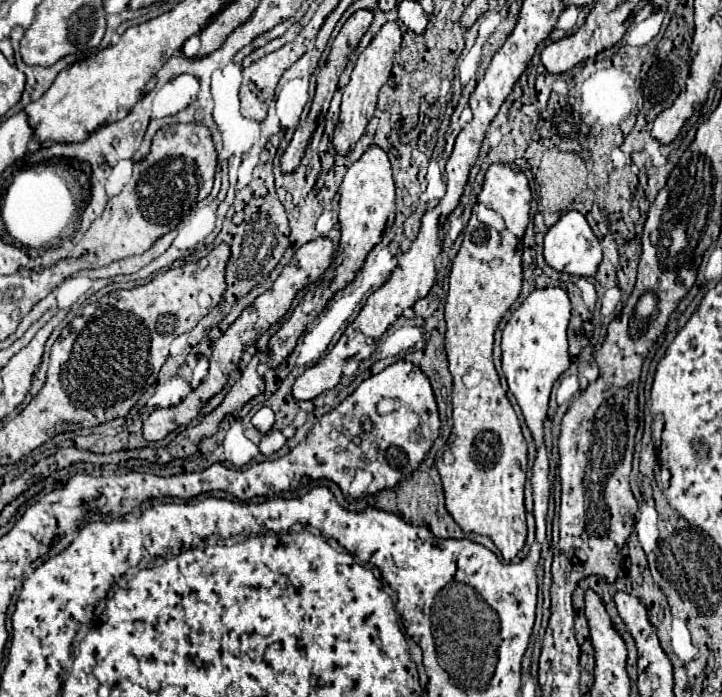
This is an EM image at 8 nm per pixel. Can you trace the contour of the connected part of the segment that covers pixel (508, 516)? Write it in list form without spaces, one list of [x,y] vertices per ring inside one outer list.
[[[490,165],[490,169],[486,171],[486,177],[484,177],[484,185],[482,185],[482,191],[478,195],[478,203],[486,205],[488,209],[494,209],[502,219],[504,219],[504,229],[502,231],[496,231],[494,227],[488,227],[484,223],[480,223],[478,219],[470,219],[468,221],[468,227],[464,231],[464,241],[462,241],[462,247],[458,251],[458,255],[454,257],[454,263],[450,269],[450,291],[448,291],[448,299],[446,299],[446,311],[444,311],[444,317],[446,317],[446,353],[448,353],[449,371],[454,377],[454,387],[452,387],[452,419],[454,419],[454,427],[452,427],[452,433],[448,437],[448,447],[450,447],[450,453],[454,455],[454,463],[452,465],[439,464],[439,457],[436,459],[436,467],[442,479],[442,487],[445,497],[445,506],[448,509],[448,513],[452,515],[452,519],[460,525],[462,531],[472,531],[472,533],[478,533],[478,535],[486,535],[494,541],[494,545],[498,547],[498,551],[502,553],[502,559],[504,561],[512,561],[524,547],[524,541],[526,541],[526,513],[524,513],[524,483],[526,483],[526,441],[522,437],[522,431],[520,431],[520,421],[506,397],[506,391],[500,387],[500,379],[498,379],[498,373],[494,369],[494,363],[492,363],[492,345],[494,345],[494,331],[498,327],[498,323],[502,321],[504,313],[512,307],[512,303],[518,299],[520,295],[520,289],[522,289],[522,235],[526,231],[526,225],[528,225],[528,219],[530,219],[530,201],[532,201],[532,191],[530,191],[530,185],[528,185],[528,179],[522,171],[516,171],[512,169],[510,165]]]

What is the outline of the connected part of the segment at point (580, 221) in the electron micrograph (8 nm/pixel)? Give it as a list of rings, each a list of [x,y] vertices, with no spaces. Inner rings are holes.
[[[568,211],[560,215],[554,227],[548,229],[544,237],[544,259],[552,269],[568,275],[576,275],[576,277],[590,277],[598,271],[598,265],[602,261],[602,247],[582,213]]]

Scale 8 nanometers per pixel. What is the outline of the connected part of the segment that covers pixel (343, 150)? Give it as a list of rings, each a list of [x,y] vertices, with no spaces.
[[[388,21],[378,35],[372,39],[372,43],[360,53],[350,83],[346,85],[344,93],[342,93],[342,105],[340,105],[340,121],[334,129],[334,137],[332,137],[332,145],[336,149],[338,155],[348,155],[350,149],[356,145],[356,141],[362,137],[370,117],[374,115],[376,109],[376,99],[378,99],[378,91],[380,87],[388,81],[390,77],[390,69],[392,69],[392,61],[394,61],[394,53],[400,49],[400,27],[396,21]]]

